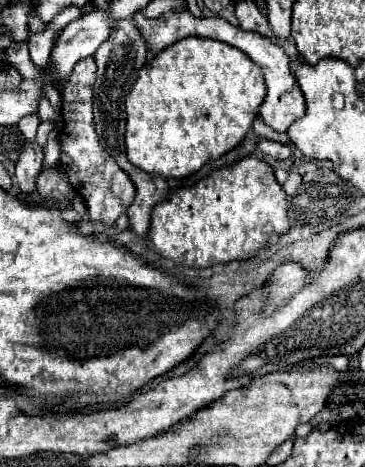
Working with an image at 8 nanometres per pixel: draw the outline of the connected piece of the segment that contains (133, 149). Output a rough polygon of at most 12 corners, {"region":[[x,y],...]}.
{"region":[[185,37],[125,99],[127,159],[187,177],[245,139],[259,65]]}

